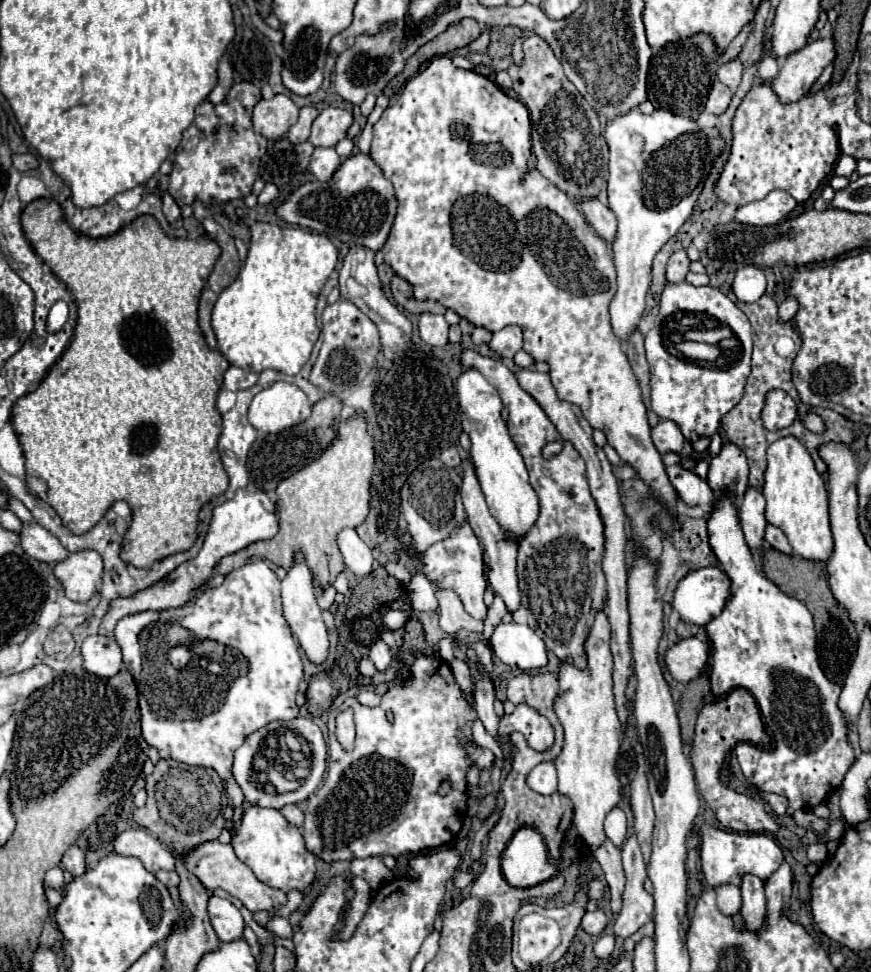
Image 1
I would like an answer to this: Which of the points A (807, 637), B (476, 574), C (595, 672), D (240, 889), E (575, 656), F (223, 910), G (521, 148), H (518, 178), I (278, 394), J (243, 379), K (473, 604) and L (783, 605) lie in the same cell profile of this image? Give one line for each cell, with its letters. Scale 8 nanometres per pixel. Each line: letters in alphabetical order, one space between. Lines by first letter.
A L
B K
C
D
E
F
G H
I
J

